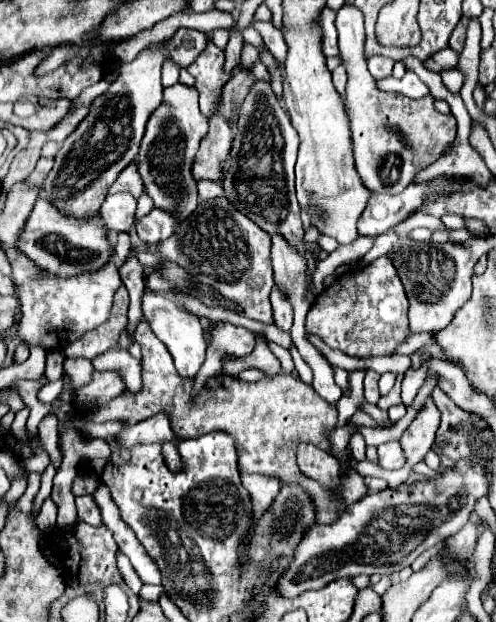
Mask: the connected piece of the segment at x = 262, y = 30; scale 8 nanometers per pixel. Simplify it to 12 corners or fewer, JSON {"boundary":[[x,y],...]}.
{"boundary":[[254,21],[252,27],[262,35],[278,63],[286,60],[286,43],[272,23]]}

